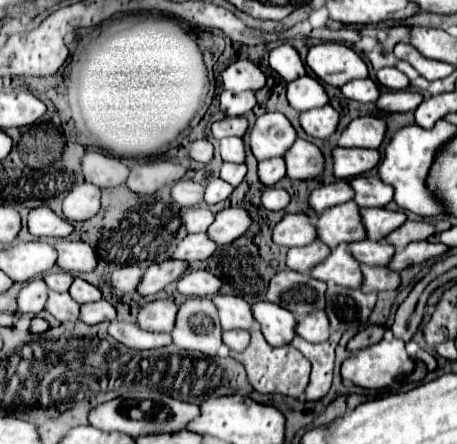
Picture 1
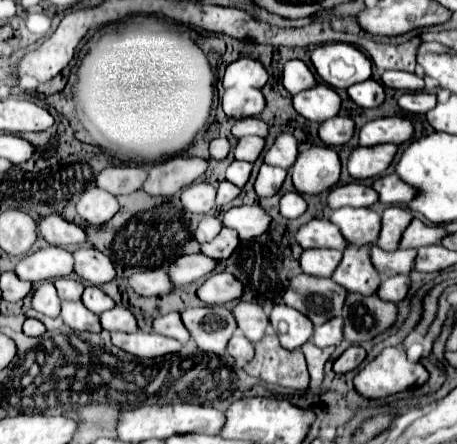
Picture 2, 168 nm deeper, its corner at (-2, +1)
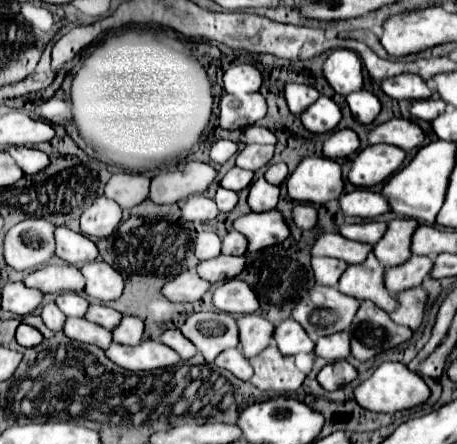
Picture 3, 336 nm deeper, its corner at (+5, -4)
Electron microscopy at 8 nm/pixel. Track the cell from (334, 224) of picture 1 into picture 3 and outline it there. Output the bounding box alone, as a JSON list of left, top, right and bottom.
[339,222,387,244]

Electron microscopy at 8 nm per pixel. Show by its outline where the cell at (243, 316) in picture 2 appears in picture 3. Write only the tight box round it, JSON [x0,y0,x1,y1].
[239,314,275,358]

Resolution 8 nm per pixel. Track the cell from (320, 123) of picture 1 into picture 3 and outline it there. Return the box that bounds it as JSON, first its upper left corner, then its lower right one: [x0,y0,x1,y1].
[323,128,359,158]

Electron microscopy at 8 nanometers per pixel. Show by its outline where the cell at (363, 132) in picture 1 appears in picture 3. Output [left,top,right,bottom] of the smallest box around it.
[369,118,425,152]

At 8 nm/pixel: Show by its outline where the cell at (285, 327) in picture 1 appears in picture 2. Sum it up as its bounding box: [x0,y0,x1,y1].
[270,303,314,351]

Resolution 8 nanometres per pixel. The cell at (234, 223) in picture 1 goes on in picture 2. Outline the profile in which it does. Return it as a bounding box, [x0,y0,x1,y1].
[222,205,270,239]

